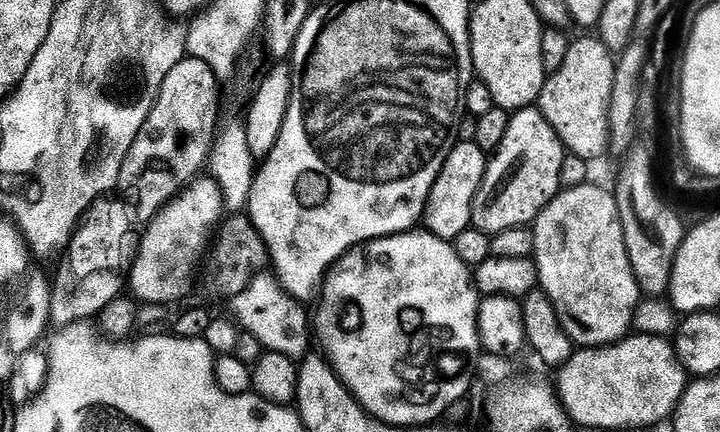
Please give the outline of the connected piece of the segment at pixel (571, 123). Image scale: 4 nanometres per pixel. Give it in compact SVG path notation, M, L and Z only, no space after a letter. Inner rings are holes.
M592 34L572 40L562 70L545 79L538 107L571 155L590 160L609 151L611 95L614 92L617 57Z

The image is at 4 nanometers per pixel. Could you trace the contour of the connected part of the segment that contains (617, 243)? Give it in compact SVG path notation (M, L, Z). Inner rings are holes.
M587 183L577 188L564 188L557 192L531 225L539 287L550 298L562 330L566 330L573 345L580 348L606 348L610 344L619 344L629 335L636 310L642 303L642 293L632 273L616 201L613 193Z

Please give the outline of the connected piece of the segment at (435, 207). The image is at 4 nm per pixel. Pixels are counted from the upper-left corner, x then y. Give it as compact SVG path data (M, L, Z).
M460 140L456 143L454 150L450 150L450 158L446 158L424 207L422 224L427 231L451 242L458 238L458 234L462 234L462 230L472 227L474 198L484 181L489 159L489 153L483 152L473 141Z

